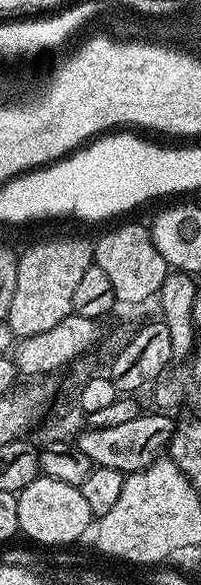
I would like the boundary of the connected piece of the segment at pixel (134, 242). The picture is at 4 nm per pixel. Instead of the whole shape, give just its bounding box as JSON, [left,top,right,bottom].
[94,224,170,305]

